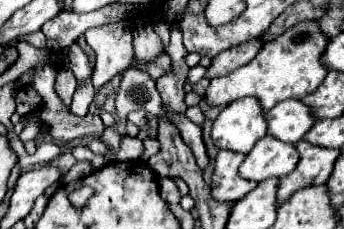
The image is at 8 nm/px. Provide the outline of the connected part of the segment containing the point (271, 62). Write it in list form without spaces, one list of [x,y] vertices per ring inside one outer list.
[[[318,19],[300,21],[276,39],[264,43],[262,51],[248,65],[224,77],[212,79],[204,97],[210,105],[228,105],[240,97],[258,97],[264,111],[290,97],[302,99],[304,95],[314,93],[328,73],[328,69],[324,69],[324,61],[320,61],[324,45],[328,45],[328,35],[324,35],[324,31],[320,29]]]

